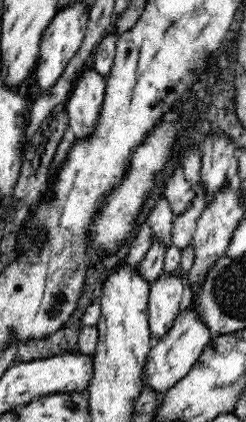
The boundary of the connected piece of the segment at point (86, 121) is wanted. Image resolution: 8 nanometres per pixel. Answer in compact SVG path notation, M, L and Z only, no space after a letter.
M89 64L78 75L63 108L69 117L69 129L73 139L86 139L94 133L96 121L102 111L106 80Z

